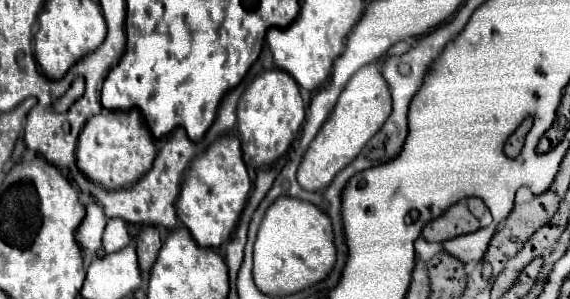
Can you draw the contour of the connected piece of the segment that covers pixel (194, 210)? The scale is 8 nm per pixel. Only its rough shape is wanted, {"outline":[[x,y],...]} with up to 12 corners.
{"outline":[[235,135],[187,169],[177,217],[217,249],[249,199]]}

